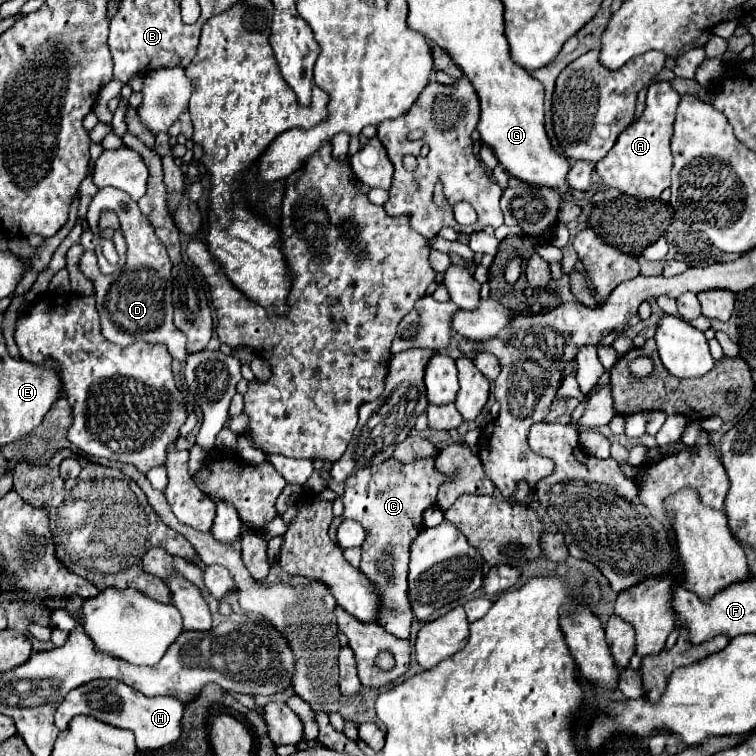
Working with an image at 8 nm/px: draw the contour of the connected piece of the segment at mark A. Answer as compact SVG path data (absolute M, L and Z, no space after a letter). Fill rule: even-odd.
M658 82L648 88L644 114L618 136L614 148L596 164L596 172L606 186L614 186L628 196L644 200L660 198L660 194L670 186L670 138L678 102L680 94L668 82Z

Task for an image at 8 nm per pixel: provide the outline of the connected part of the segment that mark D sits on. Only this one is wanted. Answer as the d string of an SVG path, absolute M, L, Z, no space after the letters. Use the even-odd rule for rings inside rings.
M116 188L98 190L86 215L89 227L97 227L95 220L99 219L104 209L114 210L118 214L128 250L126 264L122 266L122 270L116 270L114 274L100 274L94 252L84 252L80 260L80 270L88 280L92 280L96 290L96 308L100 314L102 336L106 336L106 340L118 346L130 346L136 340L148 344L164 344L168 346L172 358L184 362L188 356L186 338L184 332L176 330L172 322L172 262L168 258L166 246L156 238L148 218L138 210L138 204L128 194L122 194Z

